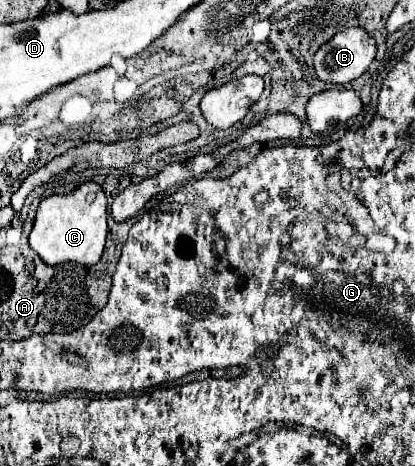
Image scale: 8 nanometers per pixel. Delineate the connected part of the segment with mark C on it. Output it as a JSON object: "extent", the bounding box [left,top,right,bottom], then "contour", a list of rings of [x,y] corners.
{"extent":[29,183,107,265],"contour":[[[83,183],[71,193],[49,195],[41,199],[33,229],[29,233],[31,249],[47,263],[57,265],[65,261],[81,261],[95,265],[101,259],[107,237],[107,197],[97,183]]]}

